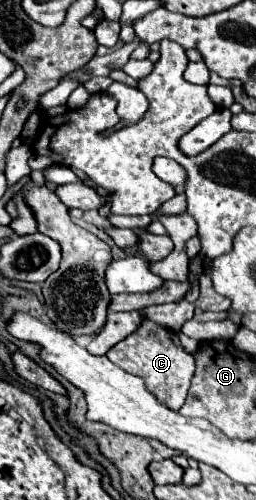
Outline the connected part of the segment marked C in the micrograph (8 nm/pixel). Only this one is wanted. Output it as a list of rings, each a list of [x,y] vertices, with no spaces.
[[[143,320],[141,328],[137,332],[133,332],[131,336],[121,340],[107,352],[107,358],[113,364],[117,364],[121,370],[141,376],[147,382],[147,390],[151,390],[151,394],[155,394],[155,398],[163,400],[167,406],[171,406],[171,410],[177,412],[185,402],[189,382],[191,382],[191,376],[195,370],[195,360],[191,354],[177,348],[171,342],[171,336],[173,334],[167,328],[157,326],[149,320]]]

